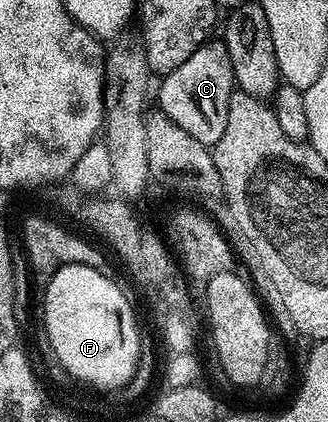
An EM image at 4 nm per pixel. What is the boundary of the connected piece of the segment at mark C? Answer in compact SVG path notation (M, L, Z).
M208 39L207 43L193 50L193 54L189 54L189 58L185 58L177 70L166 73L162 80L158 111L177 122L177 126L181 126L185 134L197 138L197 142L214 146L221 134L225 134L229 98L235 84L235 74L231 71L229 54L222 39Z

